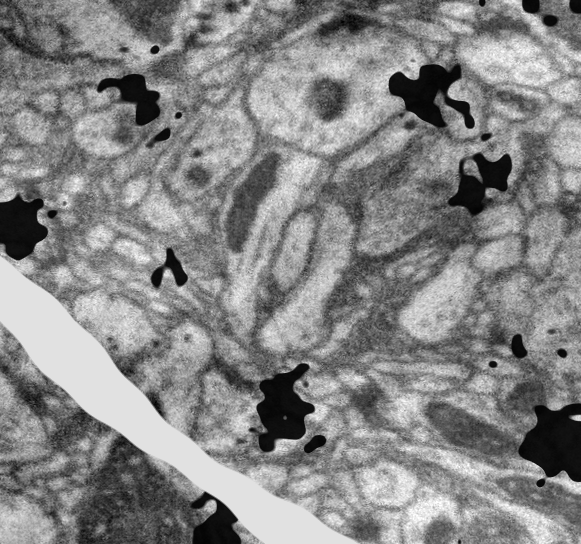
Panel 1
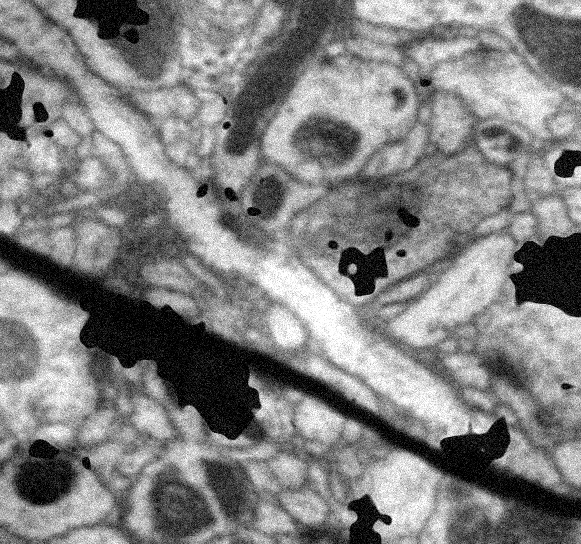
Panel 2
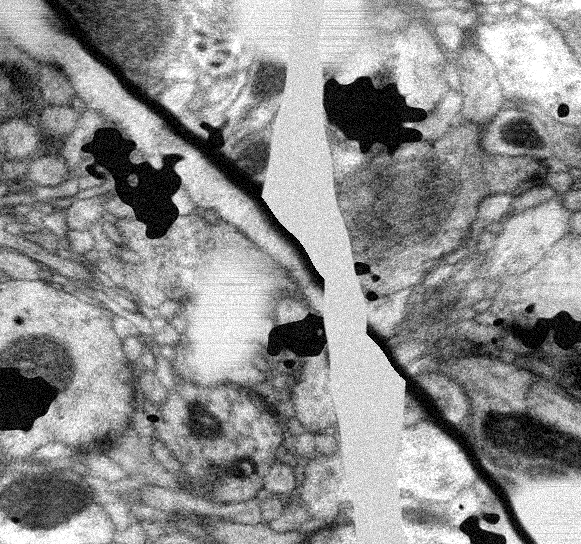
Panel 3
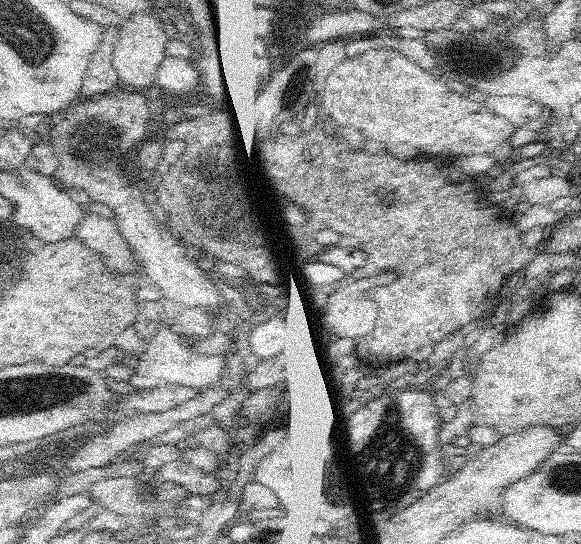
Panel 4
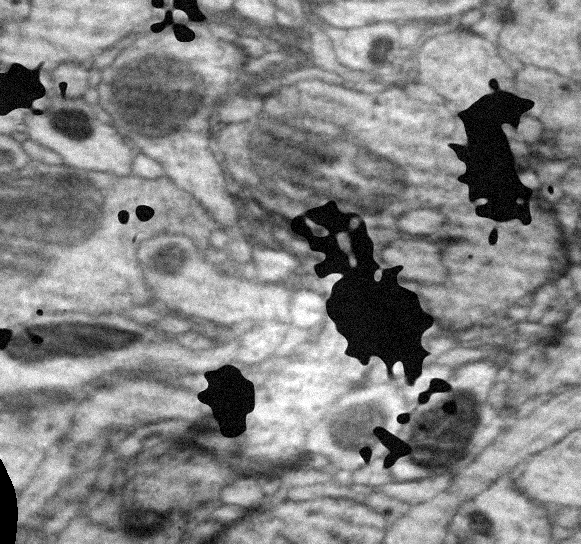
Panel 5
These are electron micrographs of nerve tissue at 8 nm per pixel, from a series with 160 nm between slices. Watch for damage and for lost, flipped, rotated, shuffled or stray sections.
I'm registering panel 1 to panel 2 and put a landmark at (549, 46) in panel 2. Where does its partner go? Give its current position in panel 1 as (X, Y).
(558, 11)

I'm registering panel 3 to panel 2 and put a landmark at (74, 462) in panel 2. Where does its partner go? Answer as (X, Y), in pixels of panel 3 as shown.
(69, 490)

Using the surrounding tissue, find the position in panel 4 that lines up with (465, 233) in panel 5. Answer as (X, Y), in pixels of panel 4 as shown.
(392, 265)

